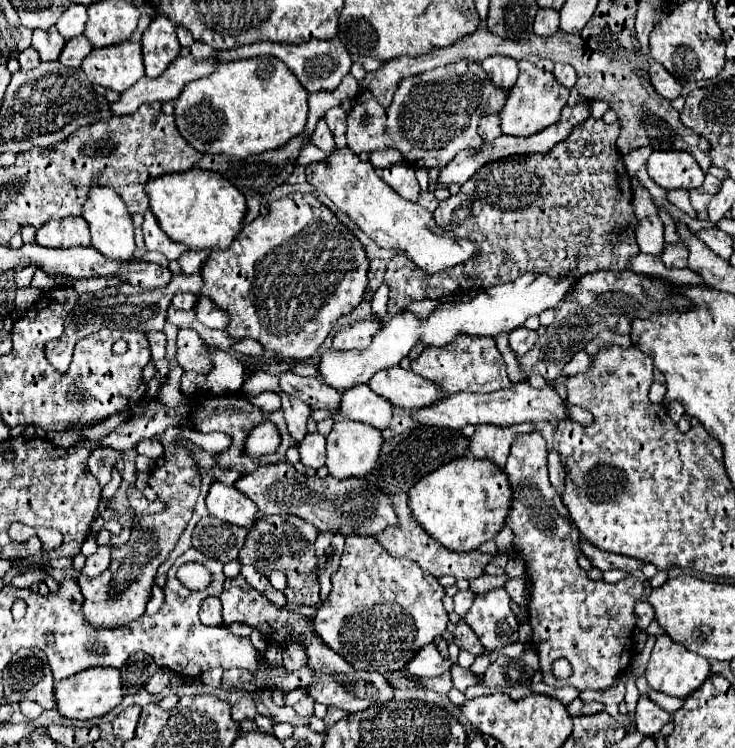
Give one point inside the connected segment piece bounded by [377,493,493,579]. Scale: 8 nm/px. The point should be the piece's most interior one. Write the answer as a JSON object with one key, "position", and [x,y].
{"position":[408,540]}

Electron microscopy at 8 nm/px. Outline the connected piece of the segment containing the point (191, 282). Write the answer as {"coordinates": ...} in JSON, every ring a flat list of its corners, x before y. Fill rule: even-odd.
{"coordinates":[[193,273,193,275,173,275,169,285,152,291,159,293,161,299,165,299,165,297,173,297,179,291,197,295,201,285,203,285,203,275,199,275,199,273]]}

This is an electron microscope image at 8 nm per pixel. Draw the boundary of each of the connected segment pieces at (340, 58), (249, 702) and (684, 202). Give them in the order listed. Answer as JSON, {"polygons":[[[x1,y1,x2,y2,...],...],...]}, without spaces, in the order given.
{"polygons":[[[339,37,331,39,331,41,321,41,321,39,311,39,307,43,299,43,299,45,285,45,285,43,255,43,255,45,247,45,247,47,239,47,239,49,231,49,231,51,219,51,219,57,223,62,233,61,233,59,247,59,247,57,259,57,259,55,269,55,269,57,277,57,281,59,299,79,299,83,309,91,331,91,335,89,341,79,349,73,351,69,351,55,349,51,343,47,343,43,339,41]],[[243,697,239,699,233,709,231,709,231,715,235,721,243,721,243,719,255,719,257,715,257,709,255,709,255,701,251,697]],[[671,189,671,191,667,193,667,197,669,197,669,201,671,201,673,205,677,205,681,211,685,211,690,217,694,218,697,216,697,212,691,207,691,203,689,203,689,193,687,193,687,189]]]}

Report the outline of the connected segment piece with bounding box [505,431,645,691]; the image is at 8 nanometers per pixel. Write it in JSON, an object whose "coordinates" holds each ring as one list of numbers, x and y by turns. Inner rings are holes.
{"coordinates":[[527,433,519,435,511,445,511,455,505,465,505,475,509,479,509,487,513,491,511,497,511,511,505,519,505,525,511,527,515,539,513,549,523,555,527,565,527,575,531,581,531,599,529,599,529,625,533,627,533,645,541,659,541,671,545,673,543,683,547,685,563,685,569,683,579,691,585,689,609,689,615,679,629,667,633,647,631,647,631,633,635,629,635,603,641,599,645,591,645,583,633,577,623,579,621,583,605,583,603,579,591,581,587,579,587,571,579,567,577,557,579,551,579,529,569,519,567,507,561,503,557,489,551,485,547,475,547,445,541,433],[559,657,569,659,573,667,573,675,567,681,557,681,551,673,551,663]]}

